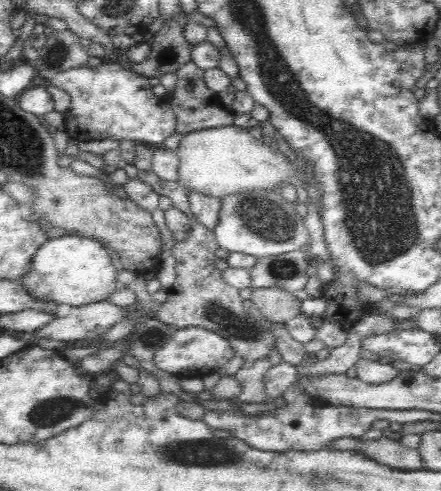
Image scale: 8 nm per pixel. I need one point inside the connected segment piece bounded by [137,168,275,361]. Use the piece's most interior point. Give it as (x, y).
(199, 297)

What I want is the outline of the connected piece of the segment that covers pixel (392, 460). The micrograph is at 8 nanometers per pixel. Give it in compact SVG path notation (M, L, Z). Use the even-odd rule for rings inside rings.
M383 436L379 440L367 440L365 438L338 438L330 446L333 450L355 452L364 454L390 468L401 471L418 471L425 469L419 451L406 448L399 441L391 440L390 436Z

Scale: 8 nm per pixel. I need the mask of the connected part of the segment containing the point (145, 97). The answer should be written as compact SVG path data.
M118 63L71 68L55 74L50 81L70 95L72 106L65 114L63 128L70 139L76 142L109 138L118 142L133 140L138 143L160 144L175 133L174 111L153 93L149 78L124 69Z

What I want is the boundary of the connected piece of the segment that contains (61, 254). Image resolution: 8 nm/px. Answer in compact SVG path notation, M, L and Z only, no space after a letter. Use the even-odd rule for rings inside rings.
M65 234L41 244L32 257L29 271L18 281L30 296L38 300L81 307L102 302L120 288L118 268L115 256L102 243L91 238Z

